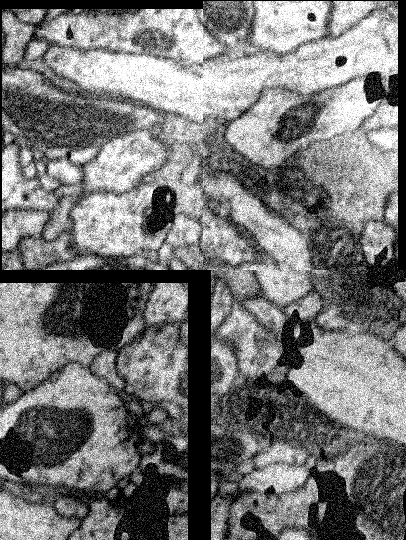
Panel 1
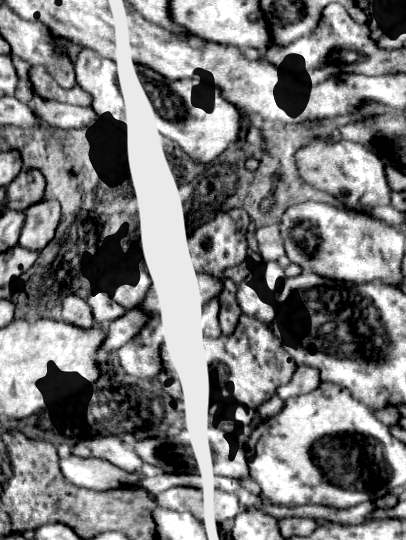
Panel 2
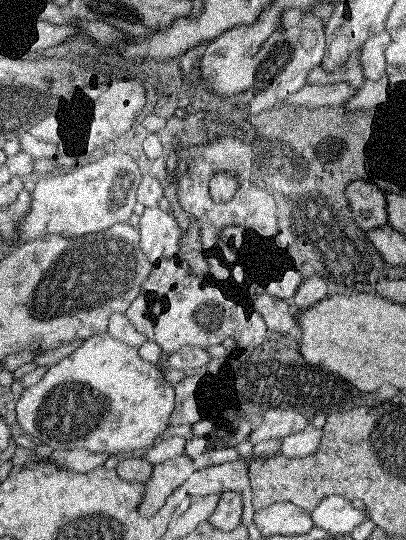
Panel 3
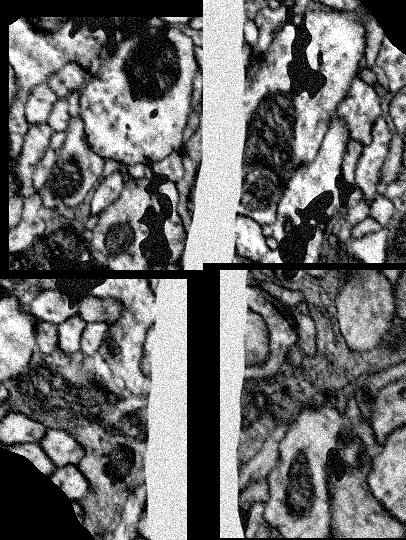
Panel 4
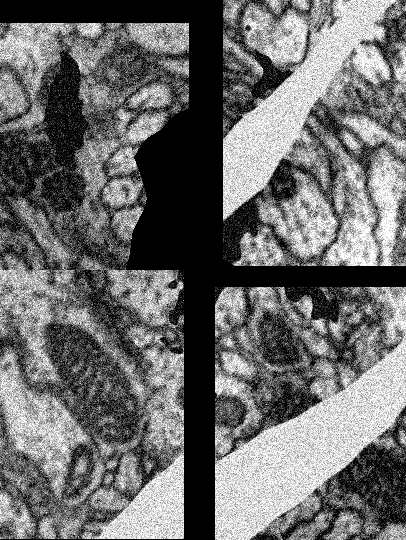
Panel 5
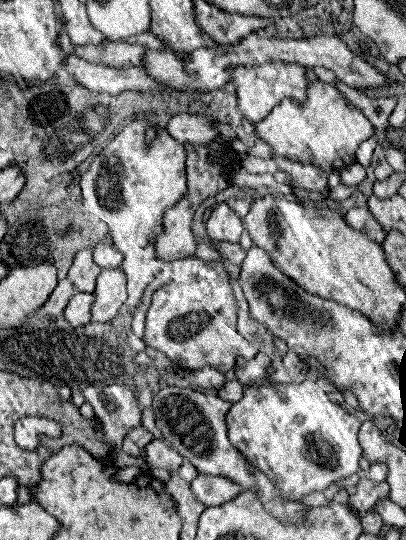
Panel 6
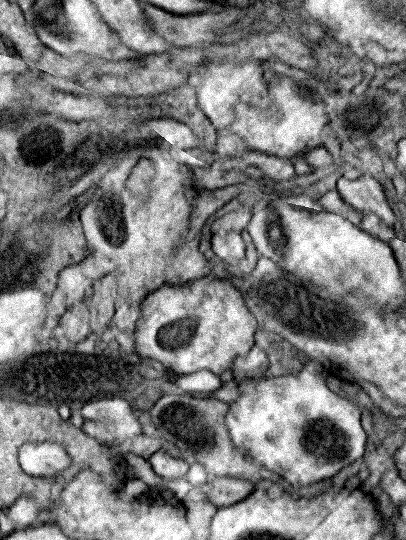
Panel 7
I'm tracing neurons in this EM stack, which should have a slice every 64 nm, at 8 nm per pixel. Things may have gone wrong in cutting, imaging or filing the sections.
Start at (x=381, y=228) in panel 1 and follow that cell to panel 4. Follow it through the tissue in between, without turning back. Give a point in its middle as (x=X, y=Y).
(x=62, y=449)

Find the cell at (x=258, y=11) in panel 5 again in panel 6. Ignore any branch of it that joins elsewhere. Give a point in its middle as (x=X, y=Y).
(x=260, y=88)

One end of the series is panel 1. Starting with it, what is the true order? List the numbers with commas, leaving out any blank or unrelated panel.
1, 2, 3, 4, 5, 7, 6

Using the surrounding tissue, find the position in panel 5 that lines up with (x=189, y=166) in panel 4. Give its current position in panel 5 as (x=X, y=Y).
(x=133, y=373)

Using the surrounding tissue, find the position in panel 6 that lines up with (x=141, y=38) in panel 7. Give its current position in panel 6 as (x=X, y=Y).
(x=191, y=32)

